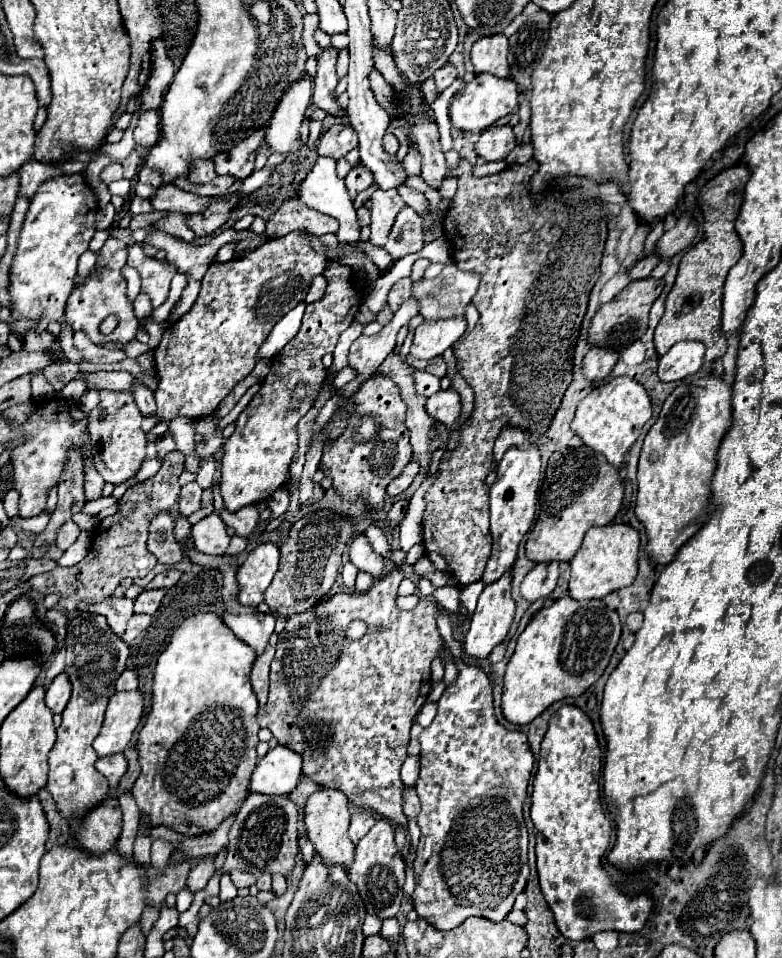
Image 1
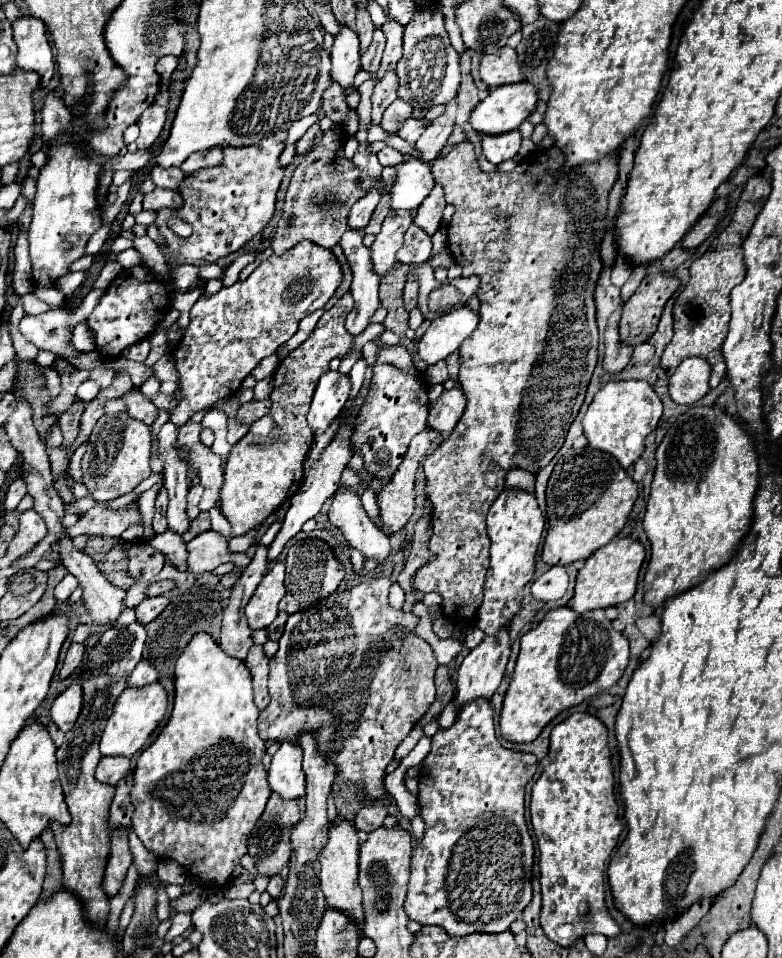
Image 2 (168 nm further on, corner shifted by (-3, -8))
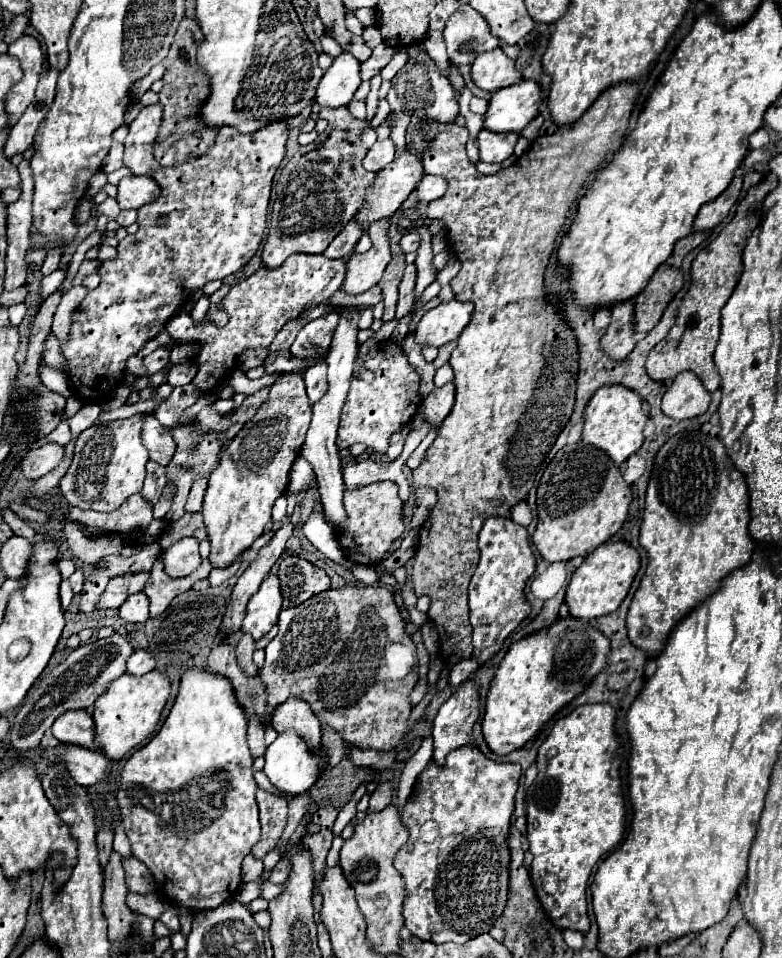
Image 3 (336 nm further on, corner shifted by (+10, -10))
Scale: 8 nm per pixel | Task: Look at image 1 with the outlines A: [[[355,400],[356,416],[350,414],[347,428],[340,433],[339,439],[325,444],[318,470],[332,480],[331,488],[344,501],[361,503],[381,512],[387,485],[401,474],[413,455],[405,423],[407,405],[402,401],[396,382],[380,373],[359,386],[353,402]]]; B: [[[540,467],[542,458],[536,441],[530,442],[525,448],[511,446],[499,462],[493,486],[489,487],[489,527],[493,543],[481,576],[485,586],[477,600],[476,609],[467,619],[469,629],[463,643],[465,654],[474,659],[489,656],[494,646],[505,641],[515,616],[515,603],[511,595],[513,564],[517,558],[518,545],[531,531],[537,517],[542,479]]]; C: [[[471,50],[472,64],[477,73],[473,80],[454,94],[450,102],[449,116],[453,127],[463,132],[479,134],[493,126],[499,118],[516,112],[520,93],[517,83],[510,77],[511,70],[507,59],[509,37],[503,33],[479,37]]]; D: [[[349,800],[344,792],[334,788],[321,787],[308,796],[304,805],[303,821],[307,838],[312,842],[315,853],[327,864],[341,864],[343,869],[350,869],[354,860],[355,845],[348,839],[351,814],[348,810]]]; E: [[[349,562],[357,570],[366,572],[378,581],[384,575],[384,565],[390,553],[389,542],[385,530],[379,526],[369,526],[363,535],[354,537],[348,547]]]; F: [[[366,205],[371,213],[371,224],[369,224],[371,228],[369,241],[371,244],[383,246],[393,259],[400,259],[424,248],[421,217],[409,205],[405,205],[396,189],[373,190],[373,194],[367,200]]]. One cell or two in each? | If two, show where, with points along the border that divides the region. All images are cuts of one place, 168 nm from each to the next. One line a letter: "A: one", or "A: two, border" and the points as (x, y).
A: one
B: two, border (512, 571), (506, 571), (498, 579), (485, 584)
C: two, border (477, 73), (487, 72), (498, 77), (509, 77)
D: one
E: two, border (363, 534), (369, 545), (386, 558)
F: two, border (405, 205), (395, 216), (383, 247)

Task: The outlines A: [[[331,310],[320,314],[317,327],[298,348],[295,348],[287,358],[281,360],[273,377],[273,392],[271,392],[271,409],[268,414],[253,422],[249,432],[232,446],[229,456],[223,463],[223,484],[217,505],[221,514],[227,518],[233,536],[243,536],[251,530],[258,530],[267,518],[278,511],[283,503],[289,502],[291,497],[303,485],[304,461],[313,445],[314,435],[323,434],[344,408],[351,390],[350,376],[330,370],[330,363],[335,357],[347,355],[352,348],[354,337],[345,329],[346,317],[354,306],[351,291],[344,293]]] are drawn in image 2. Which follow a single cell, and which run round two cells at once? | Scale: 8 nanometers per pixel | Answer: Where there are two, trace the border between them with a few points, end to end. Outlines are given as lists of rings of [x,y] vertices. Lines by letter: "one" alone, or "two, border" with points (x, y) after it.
A: two, border (329, 368), (315, 384), (309, 409), (306, 413), (306, 422), (314, 434)

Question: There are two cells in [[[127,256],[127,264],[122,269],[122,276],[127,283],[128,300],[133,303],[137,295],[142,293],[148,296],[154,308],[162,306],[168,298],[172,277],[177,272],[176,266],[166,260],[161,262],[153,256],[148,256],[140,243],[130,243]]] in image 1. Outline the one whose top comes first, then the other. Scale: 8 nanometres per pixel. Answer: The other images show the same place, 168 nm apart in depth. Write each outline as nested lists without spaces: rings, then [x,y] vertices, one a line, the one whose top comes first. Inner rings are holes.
[[[130,243],[127,256],[127,265],[136,268],[142,279],[140,293],[148,296],[154,308],[162,306],[168,298],[172,277],[177,272],[176,266],[148,256],[140,243]]]
[[[127,264],[122,269],[122,276],[124,276],[127,283],[126,294],[128,294],[128,300],[133,303],[140,293],[140,288],[142,288],[142,279],[138,274],[138,270],[136,270],[136,268],[131,268],[131,266],[128,266]]]

